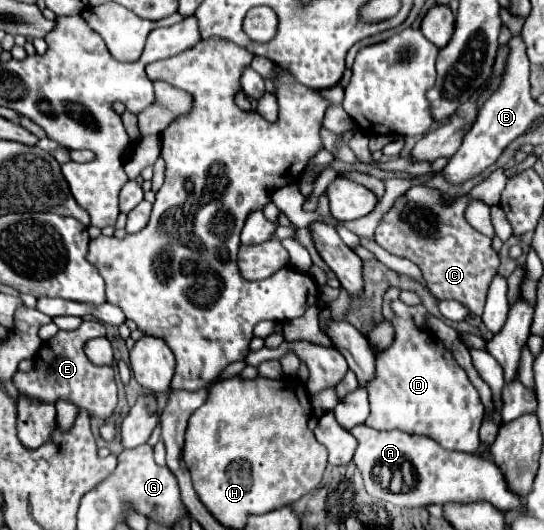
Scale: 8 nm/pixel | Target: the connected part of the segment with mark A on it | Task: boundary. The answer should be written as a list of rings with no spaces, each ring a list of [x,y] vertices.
[[[357,425],[351,429],[351,433],[357,437],[359,447],[355,451],[355,465],[363,475],[365,489],[371,497],[389,501],[397,507],[427,507],[431,503],[445,505],[445,503],[473,503],[473,501],[489,501],[501,511],[523,511],[527,513],[527,507],[521,503],[521,497],[509,491],[505,477],[501,475],[499,467],[491,459],[483,459],[475,453],[459,453],[459,451],[447,451],[437,441],[405,431],[377,431],[367,425]]]

